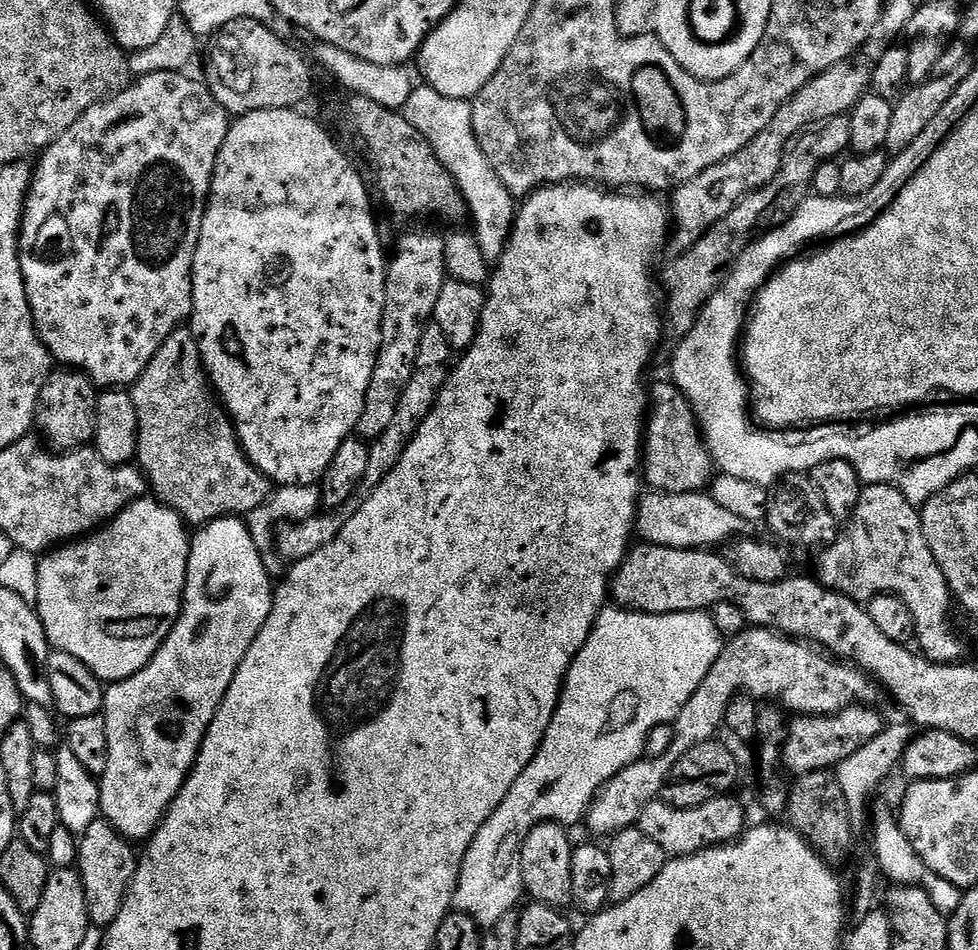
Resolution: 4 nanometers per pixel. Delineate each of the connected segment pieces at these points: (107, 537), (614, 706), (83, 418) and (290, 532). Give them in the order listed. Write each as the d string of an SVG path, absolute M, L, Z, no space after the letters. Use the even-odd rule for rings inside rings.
M145 498L135 500L126 511L120 512L99 530L51 551L39 561L39 596L36 603L37 612L43 622L43 628L50 644L57 651L78 658L78 662L85 664L101 682L115 682L138 674L138 670L145 668L154 658L154 654L160 649L162 642L168 637L170 630L176 624L176 619L180 616L180 605L184 603L184 583L186 582L189 543L189 529L180 519L178 513L170 510L155 498Z
M619 606L604 607L590 630L590 638L586 638L586 646L582 646L582 650L578 650L578 654L572 659L570 670L564 676L560 690L560 701L554 710L554 718L550 718L550 726L546 730L530 766L526 766L526 770L522 770L522 774L518 774L518 782L514 782L514 786L510 786L510 794L506 794L506 798L502 798L502 806L498 806L498 810L494 810L494 814L490 814L486 826L482 826L478 830L478 838L474 838L474 842L470 842L470 850L466 850L466 858L462 862L462 874L458 878L458 890L454 890L453 909L474 918L474 922L479 924L481 929L494 926L494 922L498 922L498 918L502 918L502 914L513 911L521 903L520 896L525 895L520 851L526 834L530 834L530 830L534 830L534 826L547 820L553 820L555 824L565 826L573 826L572 824L578 823L579 820L581 823L588 815L588 808L592 805L593 798L599 794L604 784L610 782L610 778L614 778L614 774L618 774L623 768L630 766L644 756L646 738L650 734L650 730L659 724L672 724L676 721L682 706L686 706L686 702L690 702L690 694L694 694L694 690L698 690L698 686L702 686L702 678L706 678L706 674L710 674L710 666L714 666L718 654L724 649L724 645L725 641L714 626L708 612L683 612L682 614L651 616L645 612L630 612L627 608Z
M53 370L42 386L36 407L35 427L49 449L57 453L72 452L91 445L96 439L96 397L98 389L84 372L79 370Z
M430 366L429 368L416 369L410 382L406 382L406 386L402 390L402 398L398 398L398 410L394 414L394 422L390 422L386 434L371 441L370 463L366 466L366 474L362 478L362 482L356 487L356 494L342 506L321 511L305 520L289 523L278 536L278 548L285 561L295 562L302 558L310 558L310 554L318 554L318 550L322 550L322 546L326 546L330 542L334 542L334 538L338 538L342 526L346 526L346 522L350 522L350 518L354 518L354 514L358 514L362 501L370 498L370 494L374 494L374 490L383 482L386 474L390 474L390 470L394 470L394 466L398 466L402 454L406 454L406 446L410 446L410 442L418 430L418 426L422 426L422 422L436 404L437 396L443 390L444 383L448 381L448 374L447 367Z

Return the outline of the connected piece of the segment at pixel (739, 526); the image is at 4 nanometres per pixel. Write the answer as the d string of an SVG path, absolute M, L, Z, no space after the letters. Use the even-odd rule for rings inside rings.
M648 490L636 505L636 527L639 539L646 544L657 544L667 548L715 549L716 544L727 545L749 535L750 522L726 506L718 506L707 491L674 494Z

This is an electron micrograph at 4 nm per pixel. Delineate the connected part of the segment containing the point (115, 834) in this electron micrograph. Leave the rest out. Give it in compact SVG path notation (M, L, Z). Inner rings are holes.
M105 818L90 822L90 826L79 837L80 864L78 871L82 886L86 890L88 919L95 927L106 930L118 918L124 900L128 896L128 887L136 873L138 852L135 852L129 839L123 836L114 825Z

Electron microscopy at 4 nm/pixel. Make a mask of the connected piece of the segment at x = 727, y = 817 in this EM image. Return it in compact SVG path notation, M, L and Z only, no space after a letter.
M735 795L719 796L702 806L693 808L675 808L665 800L655 799L640 812L638 827L642 834L647 834L653 842L658 842L669 857L694 856L705 848L731 842L745 831L744 808L735 800Z

